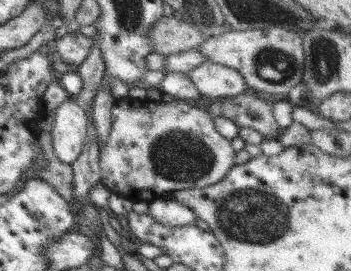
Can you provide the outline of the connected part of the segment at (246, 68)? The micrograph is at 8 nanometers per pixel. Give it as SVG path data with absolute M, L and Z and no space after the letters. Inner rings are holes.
M277 26L225 30L219 36L211 36L203 45L197 46L197 52L201 52L207 62L223 64L237 70L247 88L267 95L288 95L292 87L301 83L305 67L302 34Z

